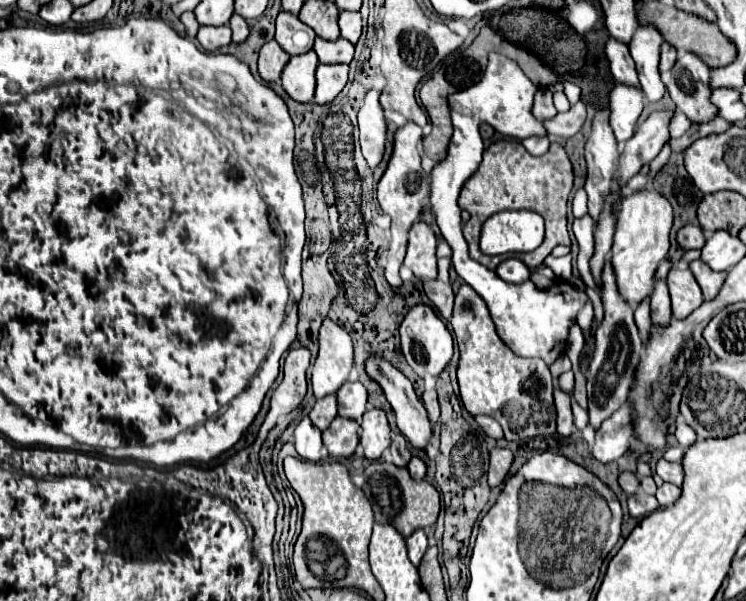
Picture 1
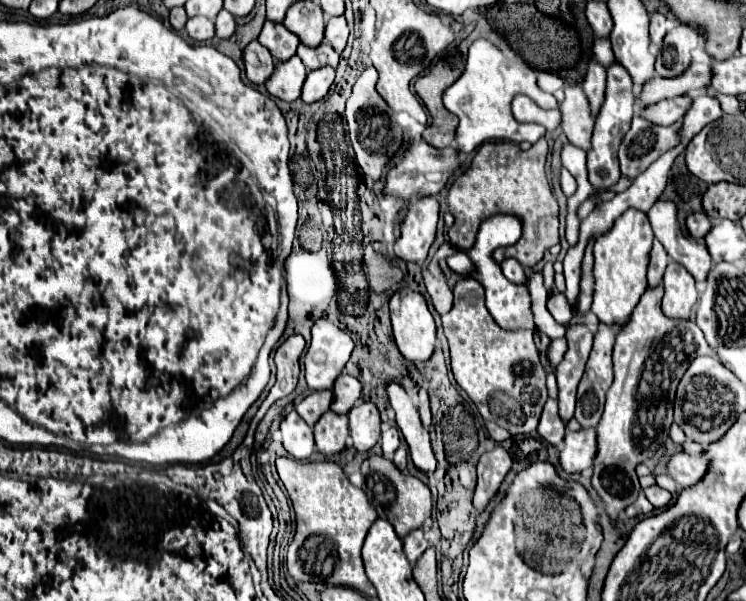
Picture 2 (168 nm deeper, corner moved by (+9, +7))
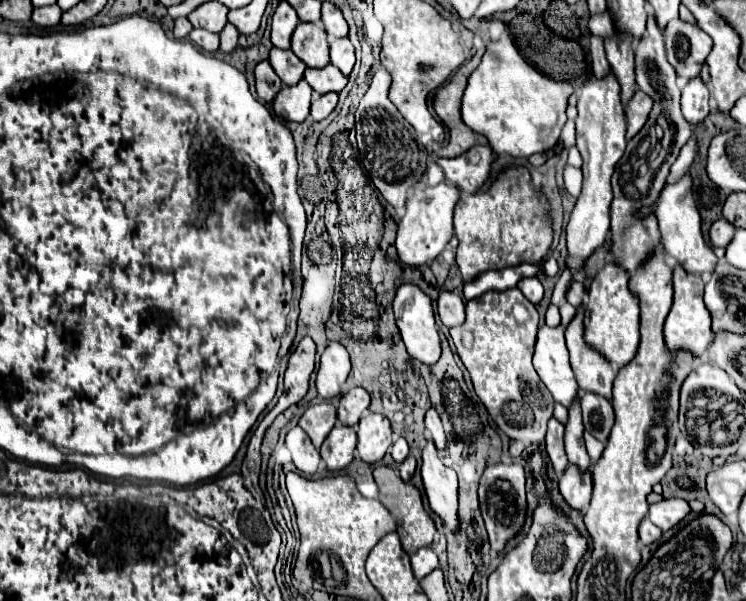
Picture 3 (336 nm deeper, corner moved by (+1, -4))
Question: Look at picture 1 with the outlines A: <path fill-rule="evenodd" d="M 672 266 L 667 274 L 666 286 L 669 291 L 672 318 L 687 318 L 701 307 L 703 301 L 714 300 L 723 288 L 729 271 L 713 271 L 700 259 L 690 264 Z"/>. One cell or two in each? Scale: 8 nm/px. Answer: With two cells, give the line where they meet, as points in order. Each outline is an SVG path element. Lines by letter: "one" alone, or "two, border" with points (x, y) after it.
A: two, border (687, 266), (700, 288), (704, 300)

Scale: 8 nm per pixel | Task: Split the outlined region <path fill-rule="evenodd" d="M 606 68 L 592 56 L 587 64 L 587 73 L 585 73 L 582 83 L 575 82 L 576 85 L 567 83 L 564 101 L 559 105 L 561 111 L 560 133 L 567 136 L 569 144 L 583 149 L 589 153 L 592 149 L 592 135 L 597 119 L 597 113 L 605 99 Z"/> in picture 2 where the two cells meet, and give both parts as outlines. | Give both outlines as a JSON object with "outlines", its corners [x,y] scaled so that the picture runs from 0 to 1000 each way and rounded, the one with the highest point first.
{"outlines":[[[[794,93],[787,106],[787,121],[782,131],[783,156],[792,170],[794,188],[800,191],[811,165],[812,113]]],[[[760,138],[756,168],[749,175],[752,185],[751,221],[760,226],[763,240],[790,255],[794,248],[794,225],[800,193],[794,188],[792,170],[783,156],[780,138]]]]}

